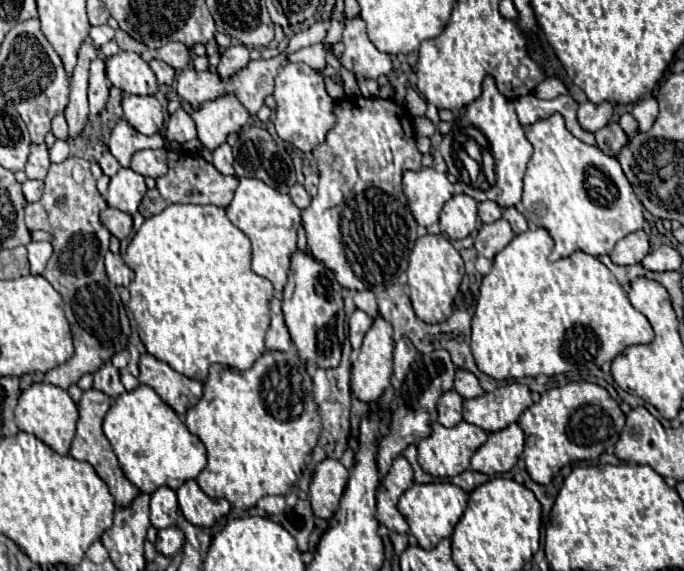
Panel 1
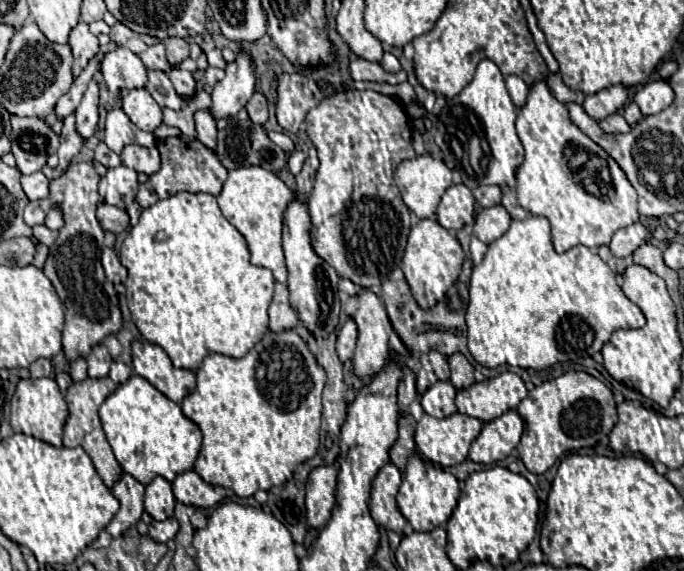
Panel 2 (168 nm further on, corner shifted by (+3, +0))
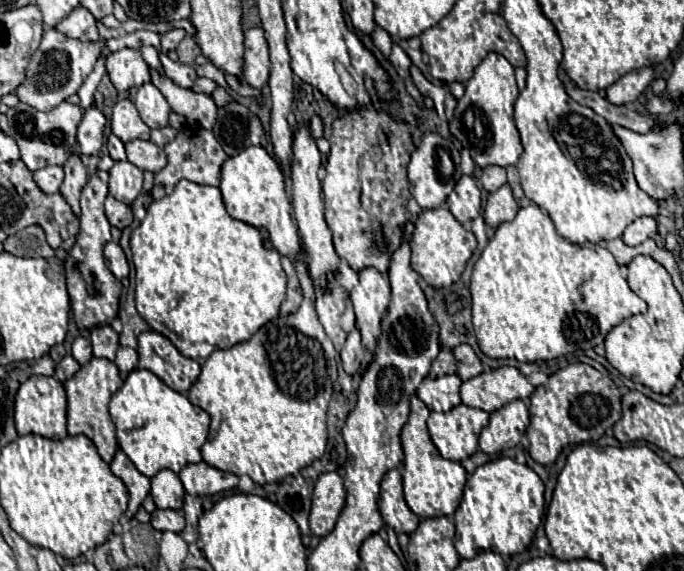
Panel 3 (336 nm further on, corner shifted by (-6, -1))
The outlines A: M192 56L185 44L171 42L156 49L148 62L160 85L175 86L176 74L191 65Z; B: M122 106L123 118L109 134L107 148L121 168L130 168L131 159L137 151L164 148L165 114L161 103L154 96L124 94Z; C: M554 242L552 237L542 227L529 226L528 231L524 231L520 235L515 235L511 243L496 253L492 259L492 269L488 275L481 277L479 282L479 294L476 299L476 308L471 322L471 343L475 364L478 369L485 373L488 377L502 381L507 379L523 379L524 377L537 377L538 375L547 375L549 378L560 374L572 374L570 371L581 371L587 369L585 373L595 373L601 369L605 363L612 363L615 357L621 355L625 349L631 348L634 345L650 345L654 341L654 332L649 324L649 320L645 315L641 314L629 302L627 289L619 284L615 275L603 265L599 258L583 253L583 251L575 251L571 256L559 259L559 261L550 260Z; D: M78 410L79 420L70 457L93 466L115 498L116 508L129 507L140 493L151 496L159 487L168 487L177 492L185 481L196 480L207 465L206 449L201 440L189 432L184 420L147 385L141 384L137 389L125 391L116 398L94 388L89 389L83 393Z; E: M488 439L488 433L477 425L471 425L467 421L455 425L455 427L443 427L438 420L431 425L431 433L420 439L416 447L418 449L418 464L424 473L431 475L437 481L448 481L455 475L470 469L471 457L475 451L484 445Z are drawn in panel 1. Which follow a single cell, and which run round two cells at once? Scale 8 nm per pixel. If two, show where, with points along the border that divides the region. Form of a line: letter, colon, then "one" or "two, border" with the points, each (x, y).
A: two, border (154, 55), (157, 59), (166, 62), (177, 72)
B: two, border (122, 120), (126, 120), (143, 134), (162, 133)
C: one
D: two, border (112, 398), (108, 411), (102, 420), (101, 428), (118, 460), (122, 473), (140, 492)
E: one

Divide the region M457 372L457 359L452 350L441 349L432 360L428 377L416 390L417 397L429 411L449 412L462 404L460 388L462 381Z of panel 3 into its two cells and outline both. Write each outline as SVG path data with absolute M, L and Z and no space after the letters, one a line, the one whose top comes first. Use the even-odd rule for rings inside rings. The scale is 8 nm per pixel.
M441 349L441 352L432 360L432 366L428 374L429 379L441 378L448 374L456 374L457 359L452 350Z
M448 374L436 379L427 377L418 386L416 394L429 411L449 412L455 406L462 404L461 386L462 381L457 374Z

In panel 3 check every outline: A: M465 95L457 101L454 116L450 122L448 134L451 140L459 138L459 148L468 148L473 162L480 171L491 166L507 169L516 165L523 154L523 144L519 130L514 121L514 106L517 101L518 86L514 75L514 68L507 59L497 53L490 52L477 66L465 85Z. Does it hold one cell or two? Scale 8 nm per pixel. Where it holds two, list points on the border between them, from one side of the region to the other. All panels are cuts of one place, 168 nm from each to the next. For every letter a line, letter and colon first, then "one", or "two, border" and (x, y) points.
A: one

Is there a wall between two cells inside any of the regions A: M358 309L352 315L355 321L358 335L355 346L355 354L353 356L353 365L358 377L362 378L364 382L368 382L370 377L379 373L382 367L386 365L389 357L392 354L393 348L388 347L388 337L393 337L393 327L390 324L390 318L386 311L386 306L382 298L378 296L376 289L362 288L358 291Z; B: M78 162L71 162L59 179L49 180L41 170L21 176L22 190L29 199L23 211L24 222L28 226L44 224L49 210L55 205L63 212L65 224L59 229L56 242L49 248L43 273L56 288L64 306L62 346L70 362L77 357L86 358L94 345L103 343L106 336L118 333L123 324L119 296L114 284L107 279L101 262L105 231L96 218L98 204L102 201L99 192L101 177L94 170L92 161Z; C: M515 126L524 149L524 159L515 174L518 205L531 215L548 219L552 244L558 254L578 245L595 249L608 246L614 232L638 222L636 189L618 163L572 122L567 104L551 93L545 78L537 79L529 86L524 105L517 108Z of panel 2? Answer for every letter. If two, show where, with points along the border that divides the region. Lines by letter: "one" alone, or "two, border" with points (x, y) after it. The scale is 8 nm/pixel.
A: one
B: two, border (50, 180), (47, 196), (29, 201)
C: one

